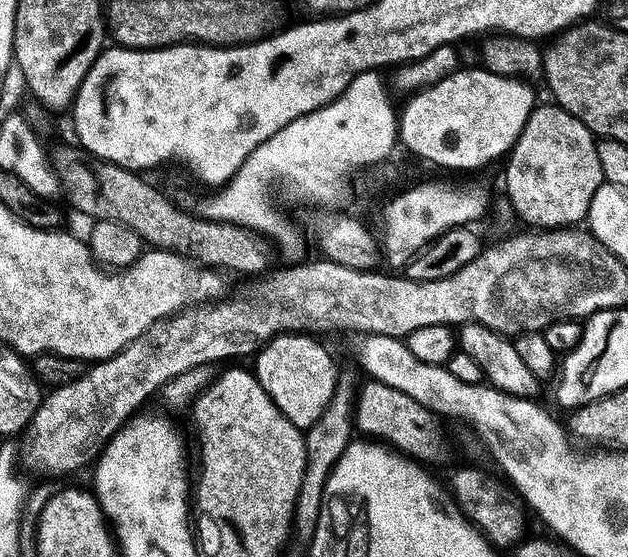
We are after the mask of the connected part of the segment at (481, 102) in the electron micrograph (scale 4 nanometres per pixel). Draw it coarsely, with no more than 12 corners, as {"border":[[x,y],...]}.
{"border":[[456,71],[409,98],[400,145],[470,173],[514,149],[533,84]]}

